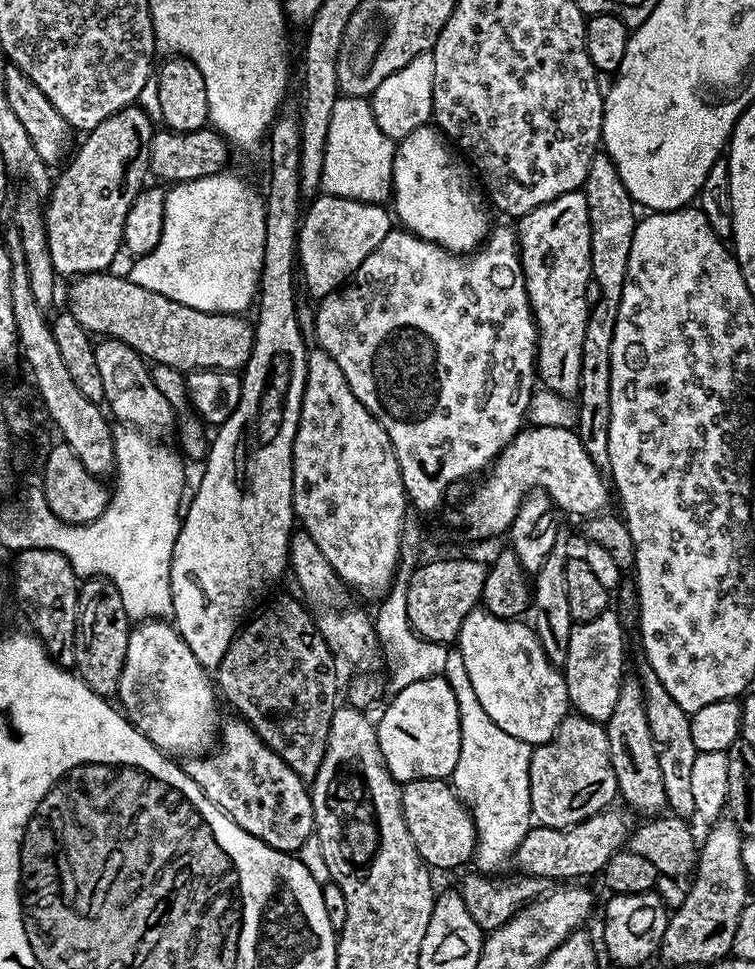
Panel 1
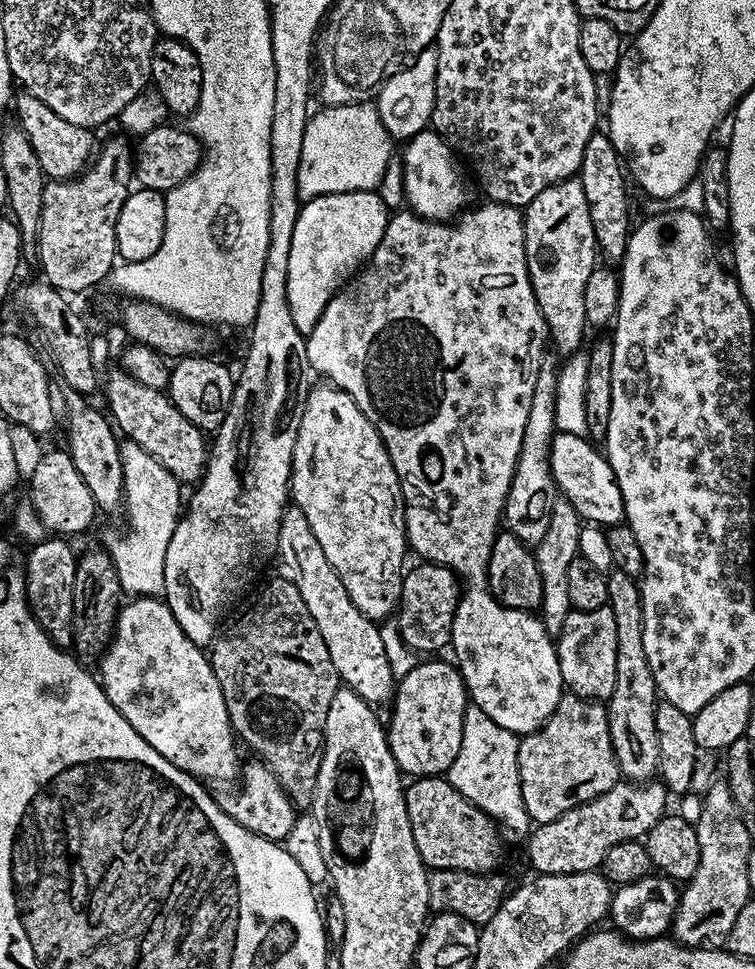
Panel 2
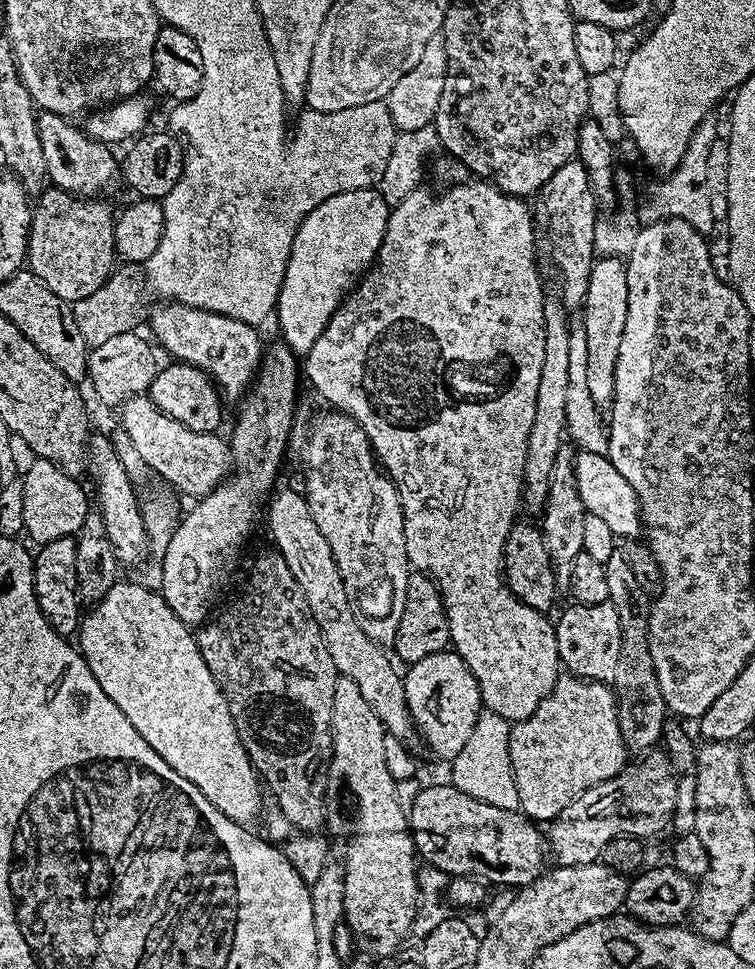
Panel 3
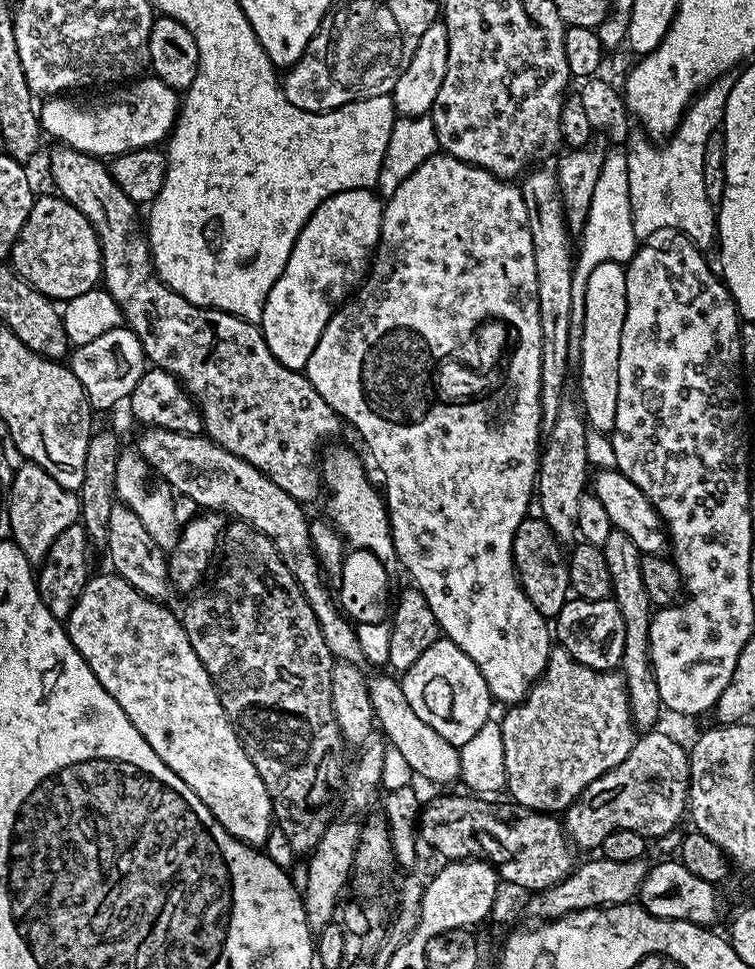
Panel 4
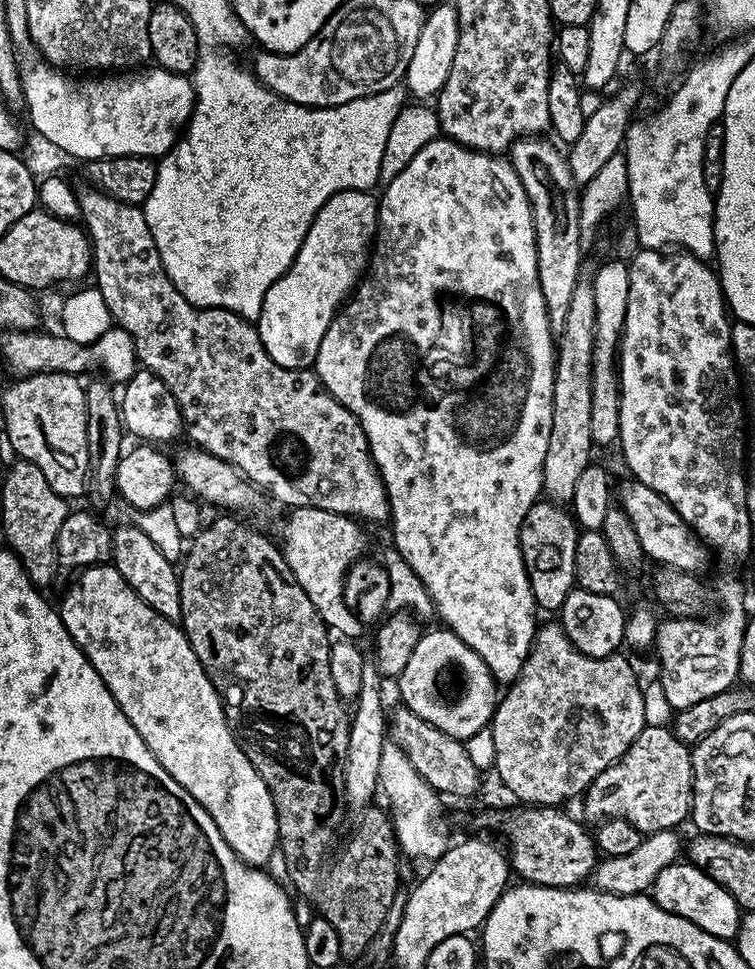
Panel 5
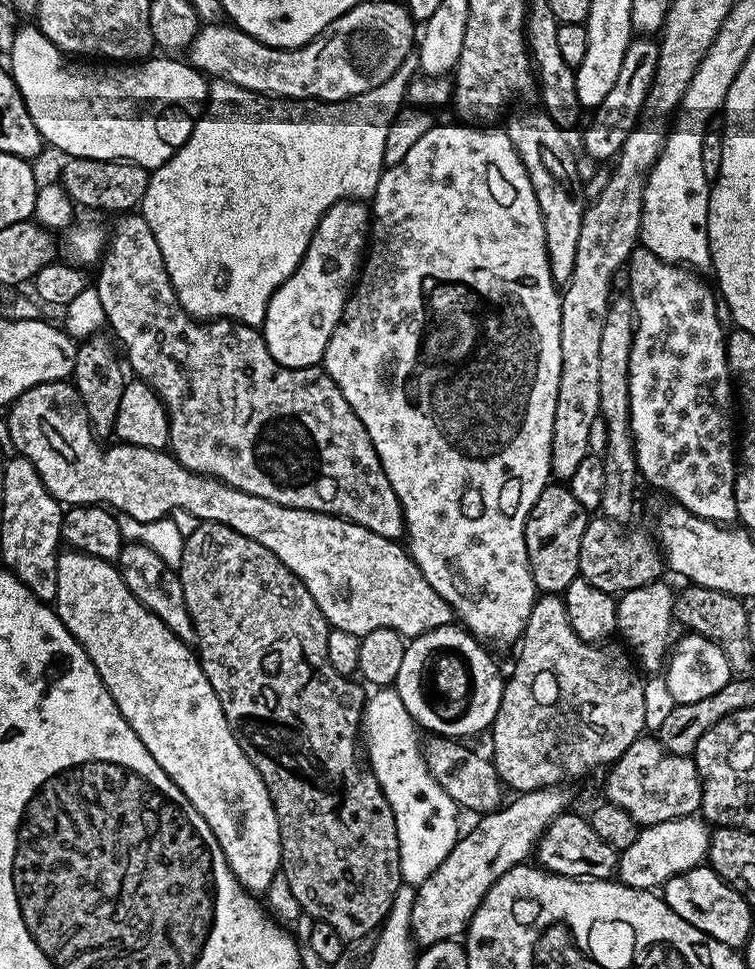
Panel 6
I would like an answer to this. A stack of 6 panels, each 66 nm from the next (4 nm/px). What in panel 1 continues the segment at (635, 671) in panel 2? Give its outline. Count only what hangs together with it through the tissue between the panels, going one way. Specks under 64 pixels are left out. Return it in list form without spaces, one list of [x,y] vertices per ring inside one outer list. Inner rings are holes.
[[[628,676],[620,687],[618,703],[605,721],[607,745],[610,746],[610,762],[614,768],[619,797],[623,798],[645,816],[659,815],[666,807],[662,770],[659,769],[656,747],[646,719],[644,691],[637,677]]]

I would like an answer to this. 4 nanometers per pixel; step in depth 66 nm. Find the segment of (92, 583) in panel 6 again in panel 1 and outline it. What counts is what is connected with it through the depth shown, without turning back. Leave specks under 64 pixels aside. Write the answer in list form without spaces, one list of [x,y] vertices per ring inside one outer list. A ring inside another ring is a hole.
[[[163,619],[146,620],[137,623],[129,633],[129,645],[126,646],[125,664],[122,666],[120,687],[118,693],[119,707],[122,709],[128,721],[140,731],[140,733],[149,740],[150,743],[161,752],[171,754],[176,758],[191,758],[197,754],[204,754],[213,747],[218,734],[218,720],[216,724],[216,700],[218,701],[218,692],[214,687],[213,681],[210,679],[209,673],[198,662],[198,658],[194,658],[194,654],[190,654],[190,646],[186,646],[186,642],[176,633],[175,627],[171,623],[165,622]]]

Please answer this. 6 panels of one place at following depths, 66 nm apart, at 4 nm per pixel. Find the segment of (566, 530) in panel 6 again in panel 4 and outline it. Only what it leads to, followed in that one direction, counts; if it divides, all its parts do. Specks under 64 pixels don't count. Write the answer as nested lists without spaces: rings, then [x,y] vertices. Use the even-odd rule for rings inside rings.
[[[529,515],[518,526],[512,543],[512,561],[518,582],[526,598],[530,598],[530,606],[546,618],[555,618],[570,598],[568,558],[559,538],[539,515]]]

